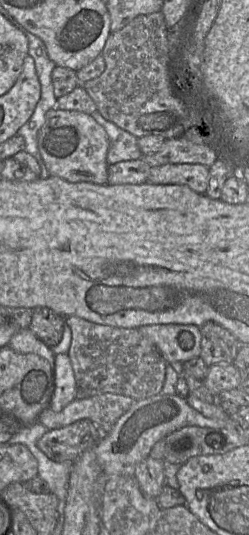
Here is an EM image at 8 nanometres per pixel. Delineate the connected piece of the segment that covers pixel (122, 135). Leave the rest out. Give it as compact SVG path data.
M98 110L91 115L105 129L108 135L110 143L107 153L108 165L120 161L140 159L143 156L136 136L106 120Z

